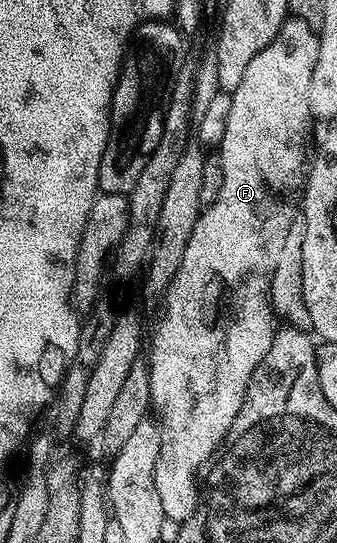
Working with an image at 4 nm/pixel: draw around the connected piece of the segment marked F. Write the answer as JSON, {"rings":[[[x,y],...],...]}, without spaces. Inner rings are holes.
{"rings":[[[289,16],[288,20],[285,21],[284,26],[278,31],[278,35],[274,35],[274,39],[270,43],[270,47],[266,47],[266,51],[258,51],[258,55],[254,55],[254,60],[251,61],[250,67],[246,67],[246,76],[242,79],[242,83],[238,83],[238,87],[231,90],[232,102],[230,103],[230,115],[226,120],[226,131],[225,137],[222,139],[218,146],[218,156],[221,163],[221,169],[225,172],[225,179],[223,180],[222,189],[218,194],[218,199],[213,205],[207,206],[201,212],[198,223],[194,223],[194,235],[190,235],[190,243],[186,243],[186,255],[182,255],[182,267],[178,267],[178,275],[174,275],[174,283],[170,283],[167,293],[162,298],[162,304],[164,304],[164,318],[160,321],[160,326],[156,329],[156,334],[152,337],[152,354],[146,357],[148,363],[148,370],[150,371],[150,395],[152,396],[152,409],[155,412],[160,412],[158,416],[158,424],[163,432],[164,438],[162,439],[162,447],[160,448],[160,454],[156,460],[156,470],[154,471],[154,483],[158,487],[158,496],[162,498],[162,511],[164,512],[165,518],[169,522],[176,521],[175,523],[182,523],[186,519],[190,519],[190,515],[194,515],[196,505],[199,503],[202,496],[201,490],[198,488],[198,481],[196,485],[195,477],[196,472],[199,471],[200,465],[207,466],[209,462],[213,460],[214,454],[223,446],[224,439],[227,437],[230,427],[234,423],[234,419],[238,419],[238,411],[242,407],[244,402],[244,396],[248,390],[248,384],[250,379],[254,375],[254,371],[258,367],[258,363],[262,363],[262,359],[266,359],[266,351],[270,351],[270,343],[274,339],[276,330],[278,328],[277,322],[274,320],[274,314],[272,312],[272,300],[270,299],[270,279],[274,275],[274,267],[278,267],[278,255],[282,255],[282,246],[286,244],[286,231],[290,231],[290,223],[294,219],[294,215],[298,212],[298,205],[292,200],[297,200],[298,194],[301,192],[302,186],[306,181],[306,161],[304,165],[304,156],[308,153],[308,132],[312,129],[314,124],[314,118],[310,111],[310,75],[314,75],[314,63],[318,63],[318,47],[320,46],[320,34],[317,30],[310,27],[310,23],[302,23],[302,19],[297,17]]]}

